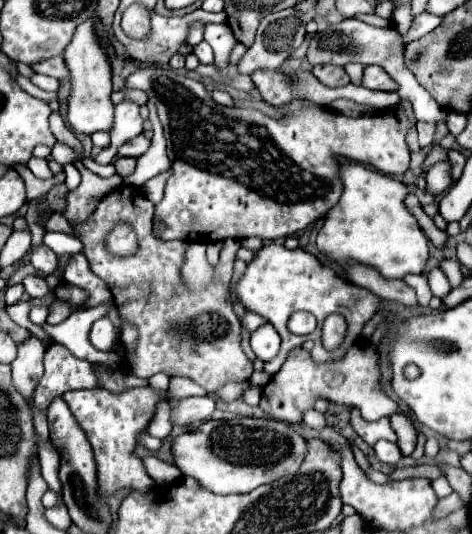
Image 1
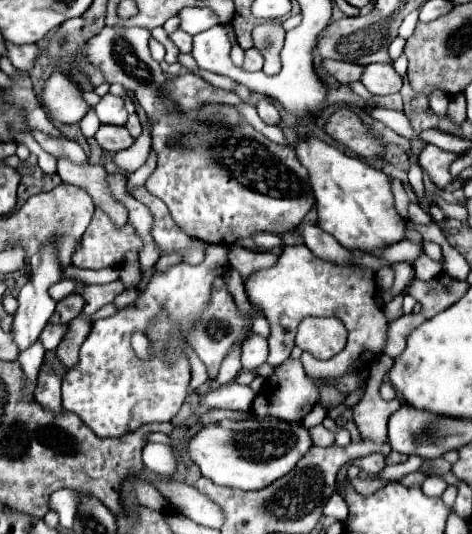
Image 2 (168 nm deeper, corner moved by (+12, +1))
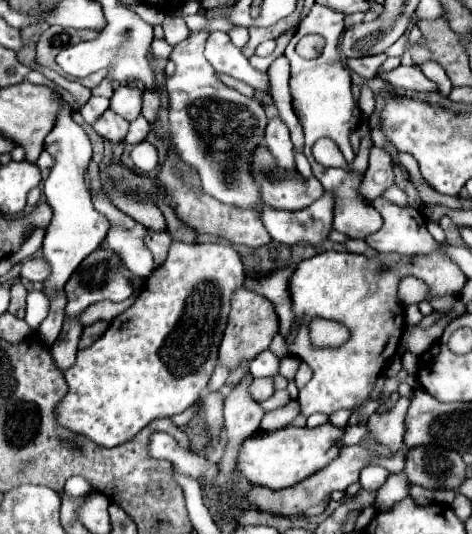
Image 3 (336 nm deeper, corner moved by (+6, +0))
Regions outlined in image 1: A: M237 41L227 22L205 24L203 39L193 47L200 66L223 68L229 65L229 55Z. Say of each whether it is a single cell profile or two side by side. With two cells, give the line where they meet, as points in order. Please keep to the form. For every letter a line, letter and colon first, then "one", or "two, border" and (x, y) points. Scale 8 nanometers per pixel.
A: two, border (202, 39), (212, 49), (214, 56), (213, 65)

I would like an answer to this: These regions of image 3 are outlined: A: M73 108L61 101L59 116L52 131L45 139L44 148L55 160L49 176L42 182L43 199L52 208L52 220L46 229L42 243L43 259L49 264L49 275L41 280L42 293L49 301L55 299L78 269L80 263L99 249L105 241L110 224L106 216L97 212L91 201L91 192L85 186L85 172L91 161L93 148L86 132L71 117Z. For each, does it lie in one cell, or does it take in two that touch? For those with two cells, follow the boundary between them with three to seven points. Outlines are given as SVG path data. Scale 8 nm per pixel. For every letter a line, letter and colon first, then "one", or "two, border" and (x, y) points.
A: one

